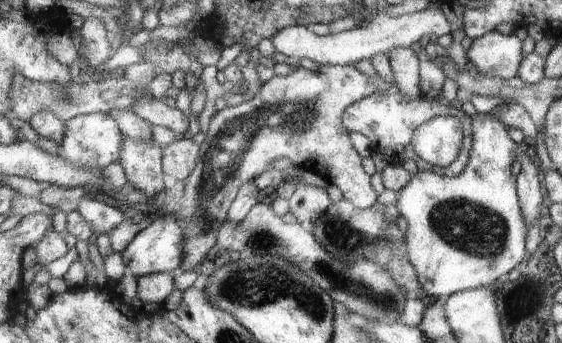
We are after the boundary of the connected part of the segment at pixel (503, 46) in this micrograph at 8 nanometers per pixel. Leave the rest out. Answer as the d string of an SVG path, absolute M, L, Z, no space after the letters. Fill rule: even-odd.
M495 31L473 40L470 48L462 54L461 61L468 59L481 74L510 80L519 75L525 56L523 41L517 35L505 36Z

